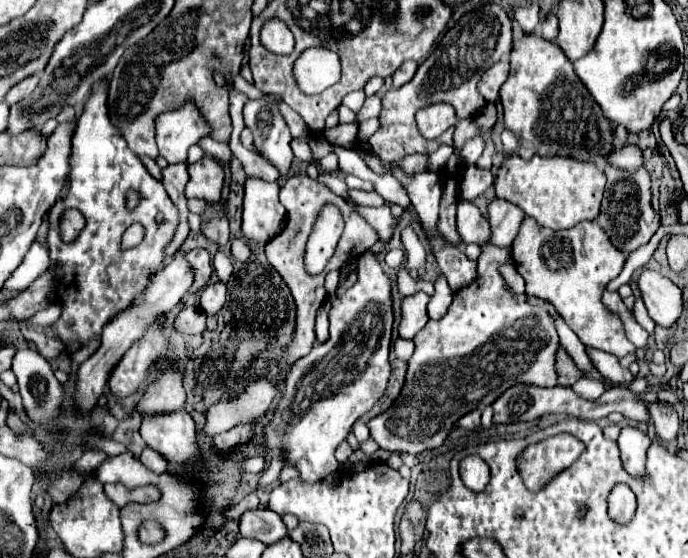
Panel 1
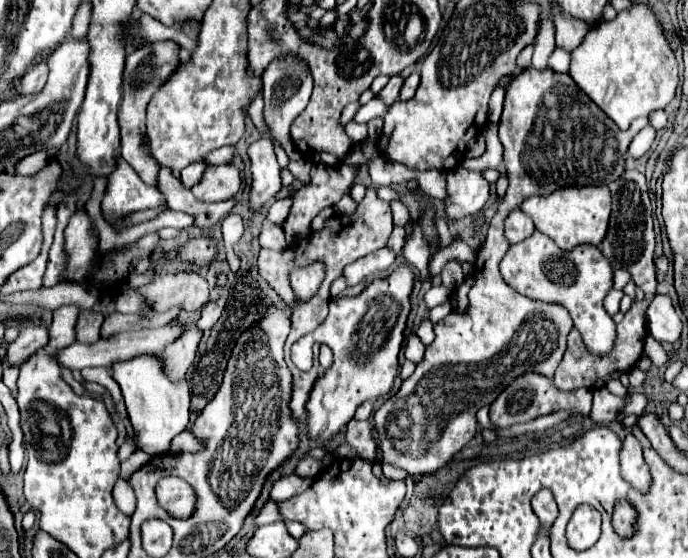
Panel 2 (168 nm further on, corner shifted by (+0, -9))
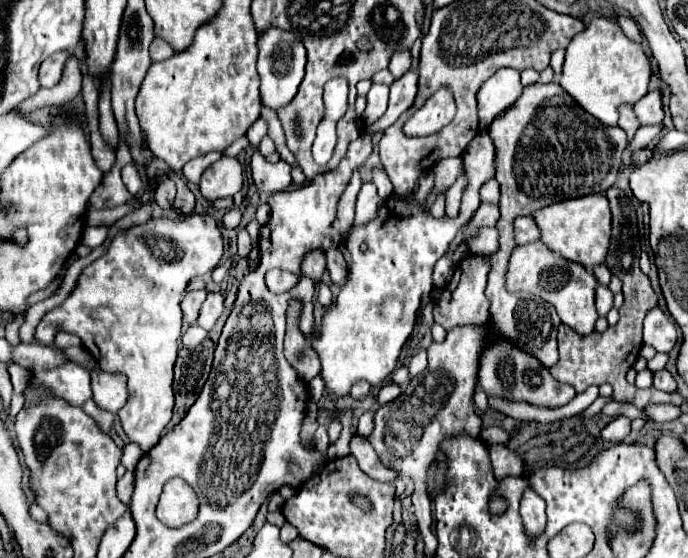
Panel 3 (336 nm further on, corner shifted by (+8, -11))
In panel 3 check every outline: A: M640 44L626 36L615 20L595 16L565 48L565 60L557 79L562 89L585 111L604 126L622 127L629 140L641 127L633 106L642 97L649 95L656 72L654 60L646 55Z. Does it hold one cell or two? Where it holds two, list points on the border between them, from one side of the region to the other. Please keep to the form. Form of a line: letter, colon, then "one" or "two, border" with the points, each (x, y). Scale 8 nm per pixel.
A: two, border (632, 106), (629, 103), (625, 103), (618, 108), (618, 125)

